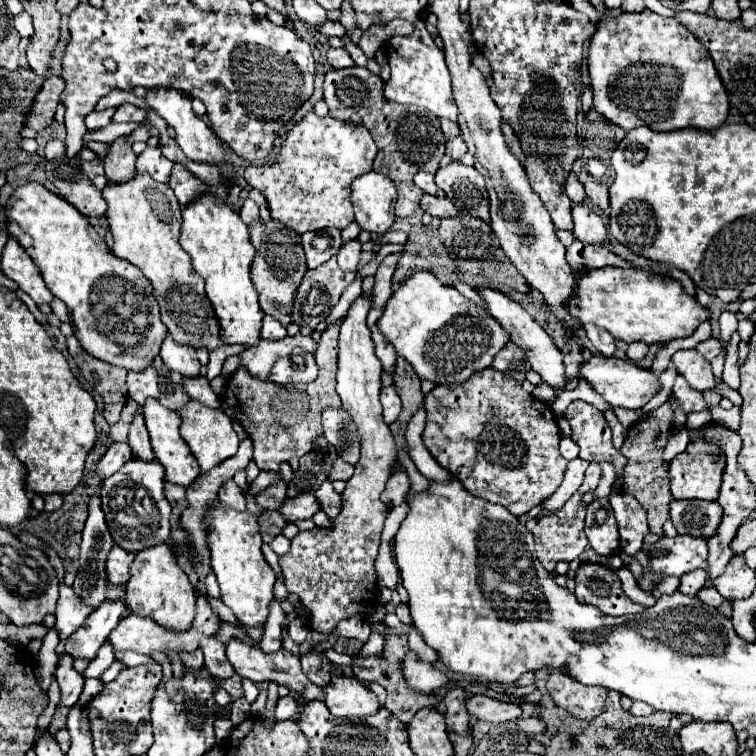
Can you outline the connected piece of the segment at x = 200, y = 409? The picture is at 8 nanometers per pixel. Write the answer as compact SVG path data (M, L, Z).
M188 401L182 409L182 425L180 425L180 435L186 441L186 445L190 447L190 451L194 453L194 457L198 459L200 465L200 473L208 473L210 469L214 469L216 465L220 465L222 461L226 461L228 457L236 455L238 451L238 435L232 427L232 421L228 415L224 415L220 409L208 409L204 405L200 405L198 401Z

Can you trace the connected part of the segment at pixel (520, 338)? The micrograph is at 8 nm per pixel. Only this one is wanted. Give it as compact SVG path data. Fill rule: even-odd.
M478 289L480 291L480 295L482 295L482 299L488 303L488 311L490 311L490 315L510 333L510 337L512 337L512 341L520 347L520 349L524 349L526 351L526 355L528 355L528 361L530 361L530 365L532 365L532 369L536 371L536 373L540 373L540 377L542 377L542 381L546 381L554 391L562 391L564 387L566 387L566 383L568 383L568 377L564 375L564 363L562 363L562 353L560 353L560 349L554 345L554 341L552 341L552 337L516 303L516 301L510 301L506 295L502 295L502 293L496 293L496 291L492 291L492 289Z

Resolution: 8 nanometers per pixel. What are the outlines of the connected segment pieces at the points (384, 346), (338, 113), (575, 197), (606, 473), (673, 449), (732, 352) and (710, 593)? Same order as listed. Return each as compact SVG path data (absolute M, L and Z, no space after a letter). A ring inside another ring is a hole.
M372 329L372 341L376 345L376 357L382 361L382 367L388 375L394 375L394 367L396 367L396 351L392 349L392 345L388 345L388 341L384 341L384 335L378 329Z
M366 67L350 69L332 69L326 73L324 81L324 101L334 119L356 123L368 127L372 139L378 145L378 155L372 163L372 169L388 175L398 187L396 215L410 217L420 207L420 197L424 195L420 187L412 181L418 171L436 173L440 159L444 157L446 137L440 129L438 117L428 109L416 105L400 105L384 97L384 81L380 75L370 73Z
M572 173L572 175L568 177L568 181L566 181L566 195L568 195L576 205L580 205L580 203L584 203L584 201L586 201L584 187L582 187L582 183L578 181L576 173Z
M610 462L600 463L601 467L601 479L598 487L594 491L595 499L606 498L610 495L612 485L615 481L615 469Z
M676 427L676 431L672 431L672 437L666 445L666 451L664 451L664 457L666 461L670 463L678 453L686 451L686 445L690 443L690 437L688 437L688 431L684 427Z
M738 333L732 335L730 339L730 345L728 345L728 353L726 353L726 365L724 365L724 381L732 387L732 389L738 389L740 385L740 379L738 379L738 343L740 343L740 337Z
M712 585L704 587L704 589L698 593L698 597L700 597L700 601L704 601L706 605L712 605L712 607L720 607L722 603L730 601L730 599L726 599L726 597L722 597L722 595L712 587Z

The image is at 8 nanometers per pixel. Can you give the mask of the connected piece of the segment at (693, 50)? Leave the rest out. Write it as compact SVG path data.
M644 9L642 13L608 15L602 19L596 25L596 33L590 41L588 69L594 93L594 109L624 131L632 131L642 125L654 131L678 131L686 127L716 129L724 123L730 109L726 89L718 77L708 49L674 17L660 17L650 9Z

